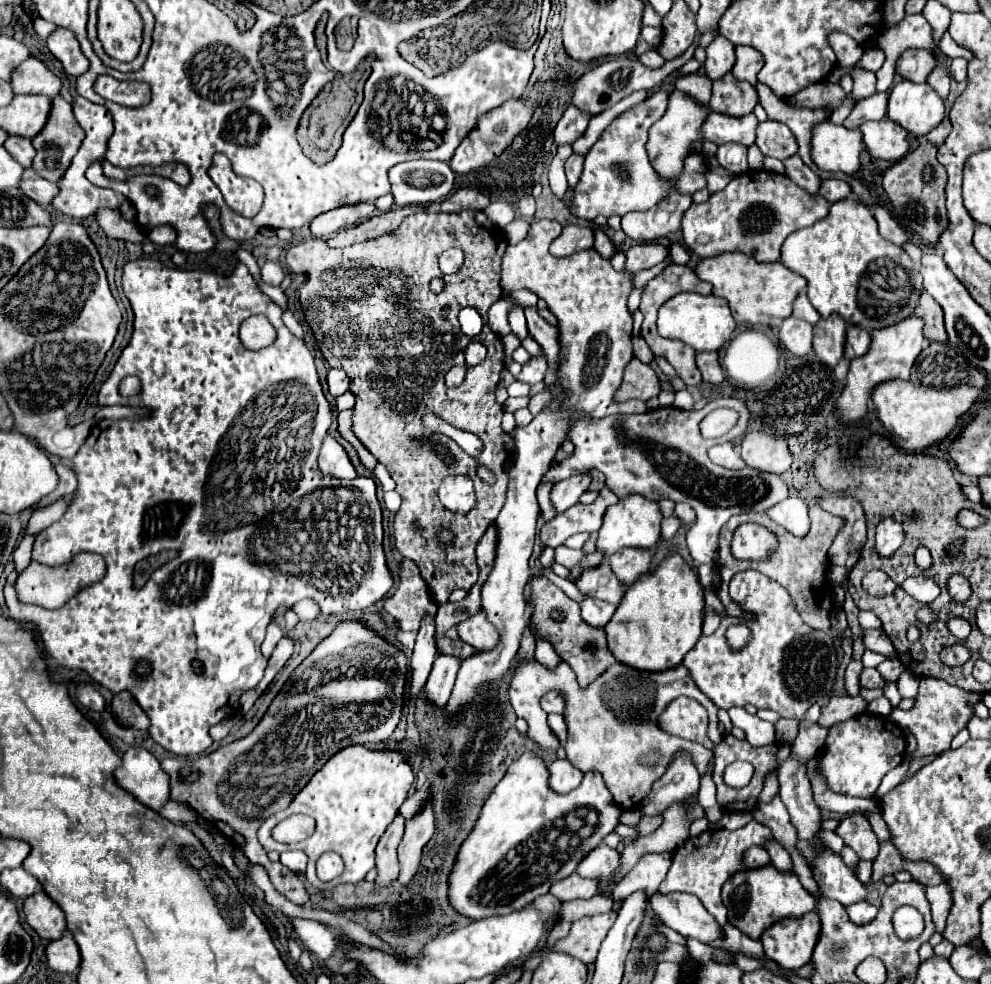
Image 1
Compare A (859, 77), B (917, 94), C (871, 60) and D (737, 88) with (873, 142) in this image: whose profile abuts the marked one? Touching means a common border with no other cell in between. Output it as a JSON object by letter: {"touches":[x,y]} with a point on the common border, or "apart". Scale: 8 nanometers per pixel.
{"A":"apart","B":{"touches":[898,124]},"C":"apart","D":"apart"}

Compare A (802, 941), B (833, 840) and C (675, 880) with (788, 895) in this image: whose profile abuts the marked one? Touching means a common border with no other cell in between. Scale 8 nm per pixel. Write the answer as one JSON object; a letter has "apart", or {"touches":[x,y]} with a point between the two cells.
{"A":{"touches":[785,918]},"B":"apart","C":{"touches":[721,890]}}

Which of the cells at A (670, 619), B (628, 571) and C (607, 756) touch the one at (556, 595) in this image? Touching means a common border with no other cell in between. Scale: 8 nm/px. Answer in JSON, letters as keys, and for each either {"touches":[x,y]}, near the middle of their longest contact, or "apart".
{"A":{"touches":[608,645]},"B":"apart","C":{"touches":[576,675]}}

